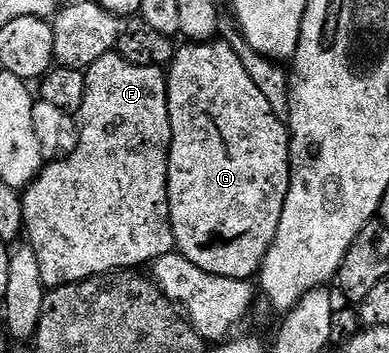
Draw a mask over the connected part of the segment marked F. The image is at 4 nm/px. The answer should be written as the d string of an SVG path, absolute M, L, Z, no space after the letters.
M113 52L94 60L94 64L90 64L84 71L84 79L86 80L86 94L82 96L82 108L75 115L78 127L76 147L64 158L49 161L22 194L23 233L26 235L27 245L34 248L34 256L38 256L38 273L45 288L74 284L92 278L96 274L111 274L113 270L144 268L156 259L176 250L168 203L168 153L172 143L172 129L168 111L168 80L165 71L158 66L142 68L138 64L130 64L130 60L122 60L120 54Z

